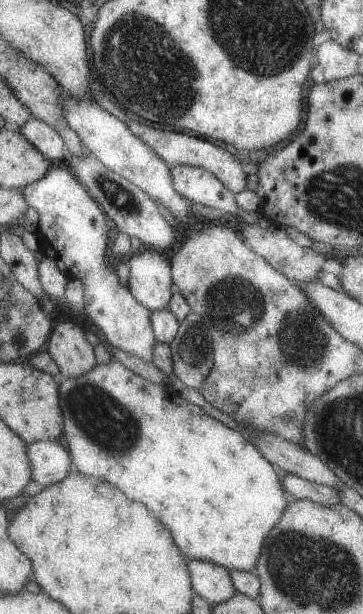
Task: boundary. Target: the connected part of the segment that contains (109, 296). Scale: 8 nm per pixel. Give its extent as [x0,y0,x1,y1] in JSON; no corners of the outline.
[23,163,158,362]

